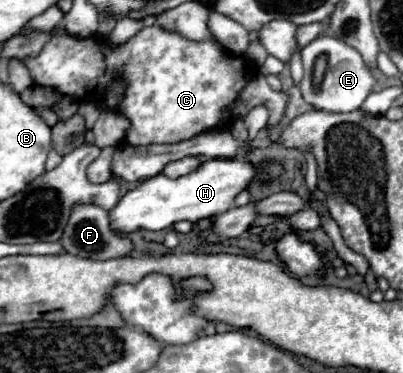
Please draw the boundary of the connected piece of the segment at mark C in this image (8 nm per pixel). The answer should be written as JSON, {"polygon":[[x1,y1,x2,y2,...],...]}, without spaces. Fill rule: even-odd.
{"polygon":[[155,26,143,28,121,46,109,46,95,38,75,38,65,30,53,30,51,40,45,44,43,52,35,60,25,60,25,66,29,68,35,84,51,86,61,94,79,98,79,102,85,98,95,104,101,104,105,88,111,84,113,76,123,72,127,78,127,92,119,112,131,120,131,132,125,140,129,144,167,144,167,140,187,140,187,136,195,136,219,126,223,122,223,108,237,98,237,94,253,76,251,62,245,56,229,54,215,42,191,42,175,32,163,32]]}

